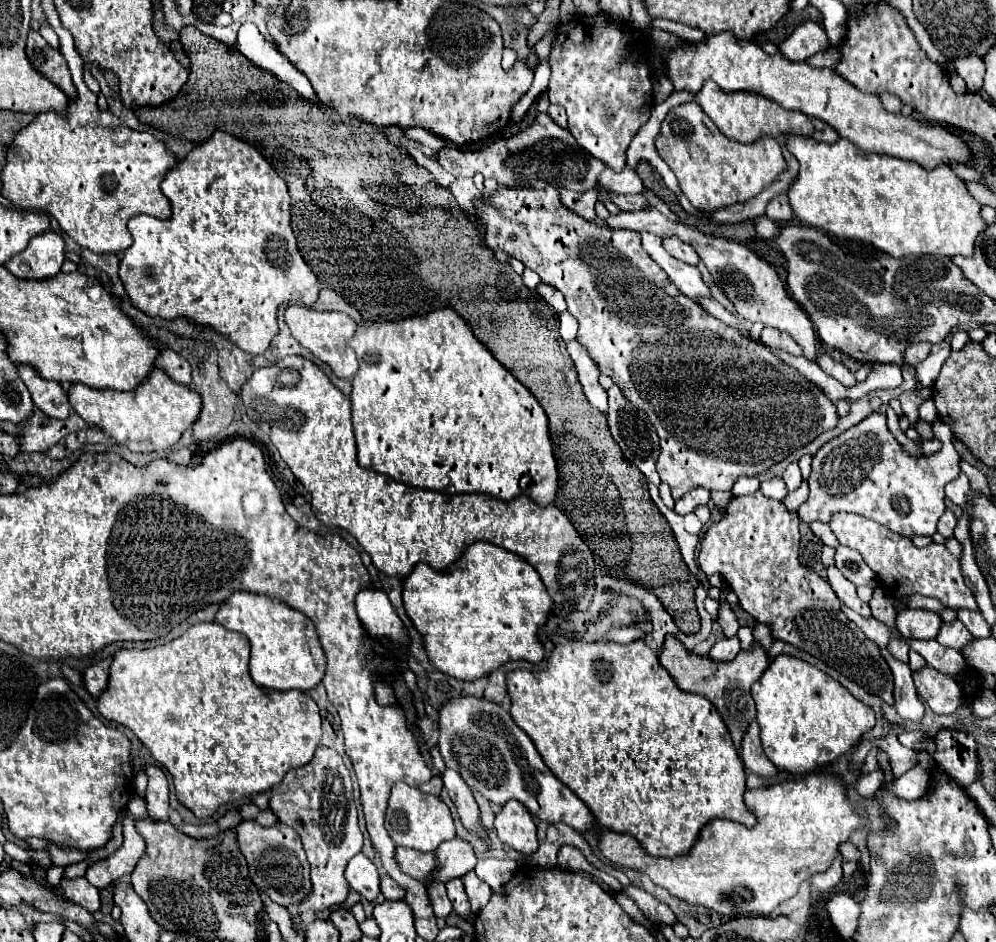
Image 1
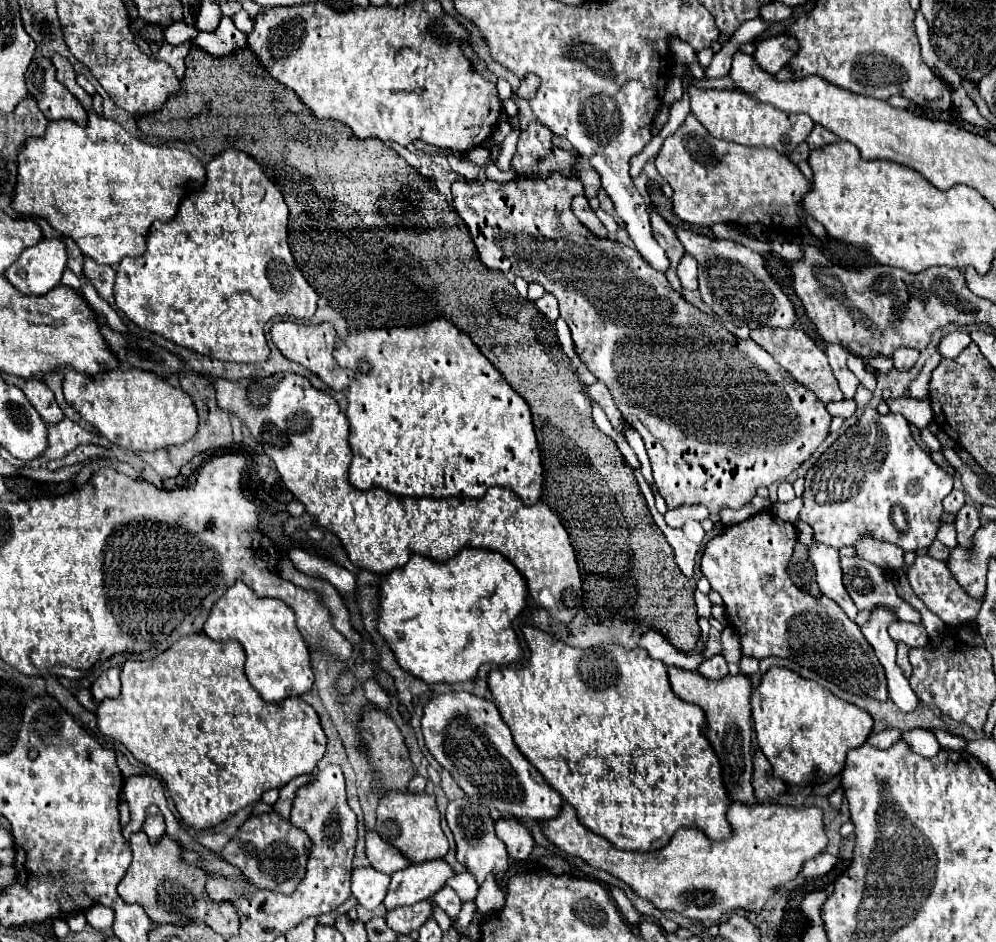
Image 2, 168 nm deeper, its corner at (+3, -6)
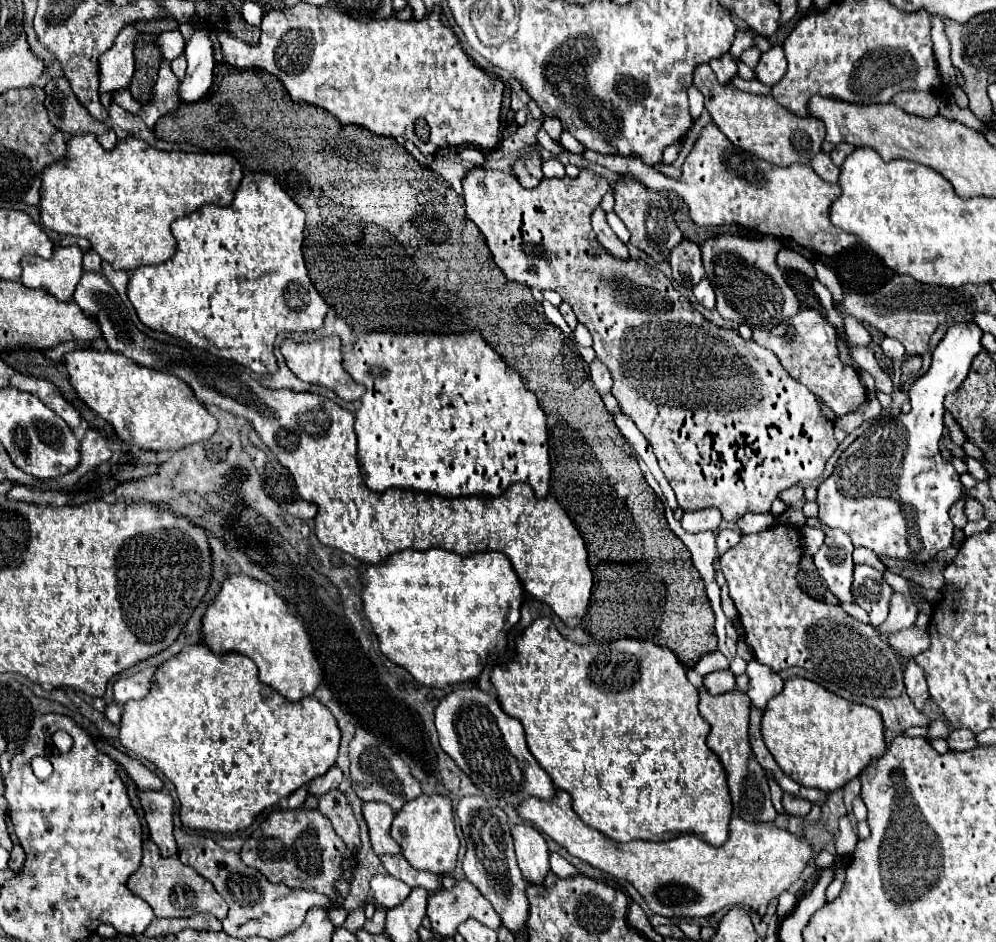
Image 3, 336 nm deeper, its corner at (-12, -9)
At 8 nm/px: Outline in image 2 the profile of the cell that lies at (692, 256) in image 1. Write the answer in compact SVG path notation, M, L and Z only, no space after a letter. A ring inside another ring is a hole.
M683 254L677 266L677 276L683 284L683 288L687 290L695 290L697 288L697 260L689 254Z

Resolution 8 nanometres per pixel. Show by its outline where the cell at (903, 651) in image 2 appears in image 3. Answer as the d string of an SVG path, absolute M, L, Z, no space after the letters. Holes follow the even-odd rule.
M914 659L908 661L908 669L904 675L904 683L906 683L906 693L912 699L912 703L922 711L924 703L928 699L928 687L926 687L926 679L924 673L920 671L920 667L914 663Z

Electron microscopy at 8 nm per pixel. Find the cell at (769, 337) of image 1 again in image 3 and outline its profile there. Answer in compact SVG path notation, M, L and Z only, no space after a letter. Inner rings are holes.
M800 309L796 317L782 321L772 331L754 329L752 339L758 345L774 351L774 355L780 359L782 367L790 373L790 377L806 385L806 389L810 389L818 399L822 399L828 407L832 407L836 417L856 411L868 399L868 393L862 387L856 369L842 363L838 357L838 347L836 347L838 331L816 309Z

